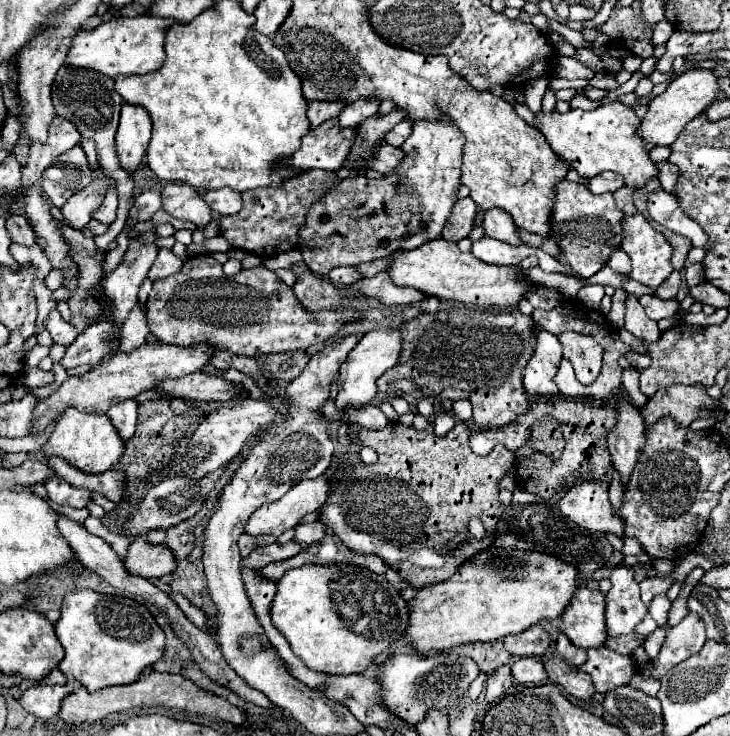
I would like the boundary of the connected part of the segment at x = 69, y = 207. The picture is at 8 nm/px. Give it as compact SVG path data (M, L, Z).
M89 183L89 187L85 187L83 191L75 193L63 207L61 213L65 217L65 221L73 227L73 229L83 229L87 227L87 223L91 221L93 211L97 211L97 207L101 205L101 187L109 187L109 183Z

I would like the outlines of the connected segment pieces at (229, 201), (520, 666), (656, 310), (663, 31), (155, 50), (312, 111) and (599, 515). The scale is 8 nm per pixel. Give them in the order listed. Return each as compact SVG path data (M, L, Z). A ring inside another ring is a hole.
M223 187L217 191L207 191L207 195L203 199L209 203L209 207L213 207L213 211L219 211L221 215L235 215L243 207L241 193L229 189L229 187Z
M519 659L511 665L513 671L513 681L527 685L541 685L543 681L547 681L547 673L543 669L543 661L541 659Z
M641 295L639 303L643 305L647 317L653 321L659 321L663 317L673 317L679 311L679 303L675 299L665 301L665 299L659 299L657 295Z
M661 21L661 23L657 23L657 27L653 29L653 37L651 37L651 41L653 41L653 45L657 47L657 45L663 45L663 43L667 43L667 39L671 37L671 33L673 33L673 25L669 25L669 21Z
M151 15L109 19L95 29L79 31L75 35L73 45L67 51L67 63L73 67L99 71L111 79L115 79L117 75L141 75L155 71L165 59L163 37L171 23L173 19L161 19Z
M313 101L309 103L309 123L311 129L319 127L327 119L333 119L339 115L339 111L345 107L345 103L327 103L327 101Z
M583 481L565 493L565 497L559 501L559 507L569 521L587 531L623 535L623 519L615 517L607 491L607 481Z

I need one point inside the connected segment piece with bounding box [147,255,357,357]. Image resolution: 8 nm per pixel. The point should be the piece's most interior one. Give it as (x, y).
(200, 304)

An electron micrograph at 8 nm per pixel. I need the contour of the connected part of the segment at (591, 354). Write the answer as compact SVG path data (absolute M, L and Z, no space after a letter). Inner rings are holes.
M565 331L559 333L557 337L563 345L563 357L571 361L577 379L583 385L591 385L601 371L601 357L603 357L601 345L593 337L575 331Z

